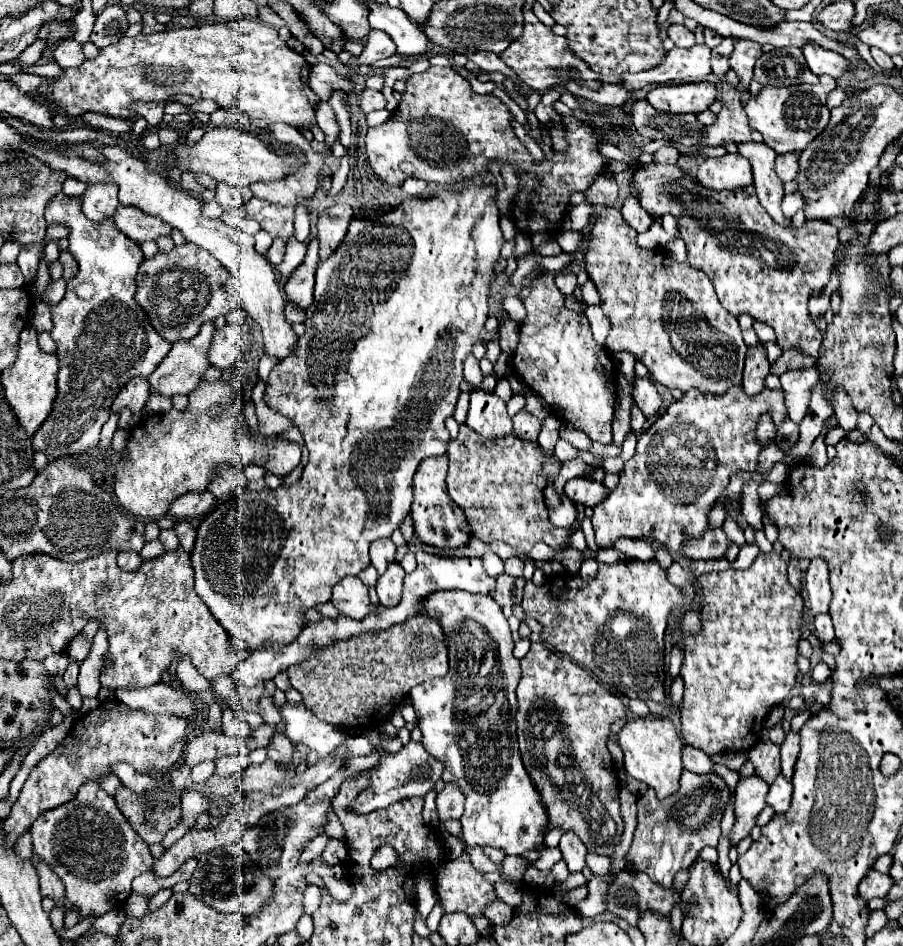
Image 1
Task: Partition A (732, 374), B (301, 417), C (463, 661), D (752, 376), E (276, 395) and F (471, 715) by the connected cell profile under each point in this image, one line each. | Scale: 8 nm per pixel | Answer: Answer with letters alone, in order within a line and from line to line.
A
B E
C F
D

